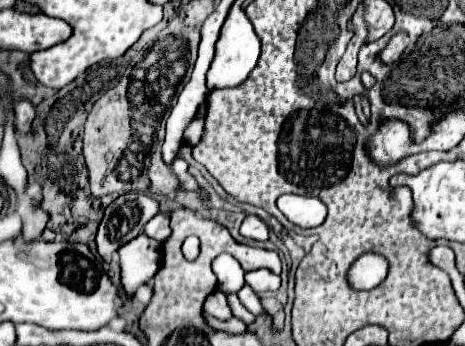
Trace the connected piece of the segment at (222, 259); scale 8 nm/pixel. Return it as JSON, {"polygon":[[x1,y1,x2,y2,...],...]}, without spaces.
{"polygon":[[223,253,217,256,212,262,212,269,217,274,219,288,223,292,237,292,245,284,245,280,243,280,245,272,239,262,229,254]]}

